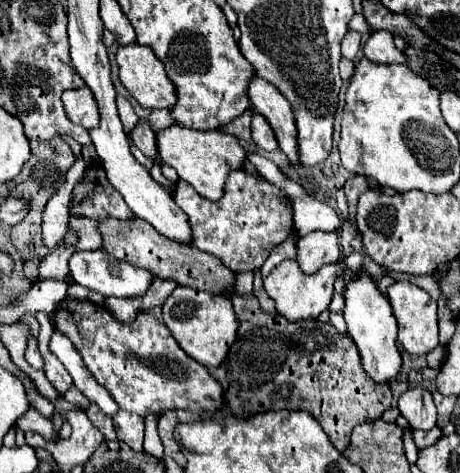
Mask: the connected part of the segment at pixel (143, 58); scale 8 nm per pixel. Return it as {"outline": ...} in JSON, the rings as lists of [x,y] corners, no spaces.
{"outline":[[[127,45],[117,51],[117,63],[119,63],[119,79],[125,85],[125,89],[131,93],[131,97],[145,109],[173,109],[177,99],[177,89],[173,89],[173,81],[169,81],[165,67],[161,61],[157,61],[157,55],[153,49],[143,45]]]}

